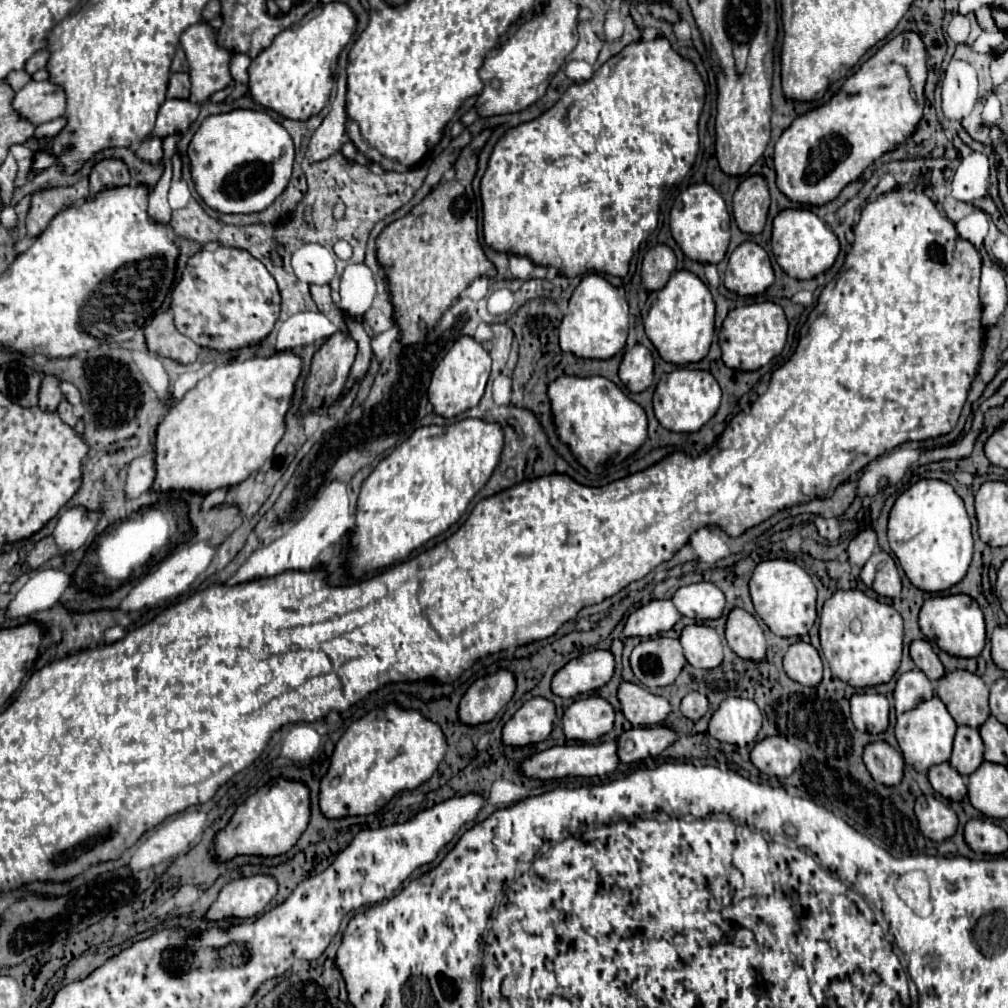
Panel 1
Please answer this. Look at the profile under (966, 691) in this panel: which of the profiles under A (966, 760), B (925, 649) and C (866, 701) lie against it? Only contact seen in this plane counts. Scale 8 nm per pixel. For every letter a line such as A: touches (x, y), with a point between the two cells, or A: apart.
A: touches (968, 725)
B: touches (940, 677)
C: apart

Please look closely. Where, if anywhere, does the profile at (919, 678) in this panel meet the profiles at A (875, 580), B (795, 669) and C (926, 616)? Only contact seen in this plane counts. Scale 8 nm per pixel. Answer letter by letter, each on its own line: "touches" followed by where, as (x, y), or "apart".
A: apart
B: apart
C: apart

